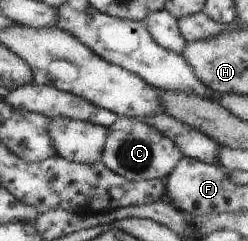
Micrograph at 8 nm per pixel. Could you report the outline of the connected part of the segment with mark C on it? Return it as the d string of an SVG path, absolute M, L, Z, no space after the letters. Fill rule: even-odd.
M120 117L107 130L101 161L108 170L123 176L130 182L144 182L144 180L164 182L165 178L176 168L176 164L185 157L172 139L166 138L156 128L144 124L137 117Z

